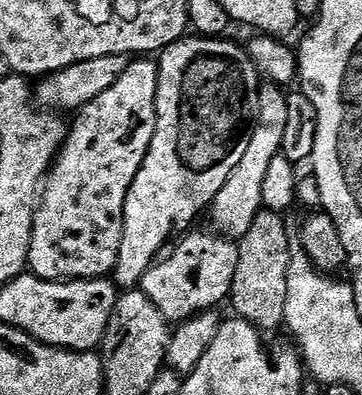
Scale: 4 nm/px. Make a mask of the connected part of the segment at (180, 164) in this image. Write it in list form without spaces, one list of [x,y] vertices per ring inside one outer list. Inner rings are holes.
[[[191,34],[158,53],[157,122],[145,162],[141,162],[141,170],[137,170],[137,178],[133,178],[133,186],[129,186],[129,194],[125,198],[121,250],[113,273],[114,283],[120,289],[131,290],[142,285],[144,274],[160,259],[162,248],[174,234],[175,227],[190,229],[194,225],[191,223],[202,212],[204,215],[208,211],[221,186],[225,186],[229,174],[233,174],[237,162],[241,162],[245,149],[249,147],[251,131],[255,129],[259,113],[261,77],[247,55],[246,47],[239,45],[238,48],[227,39]]]

